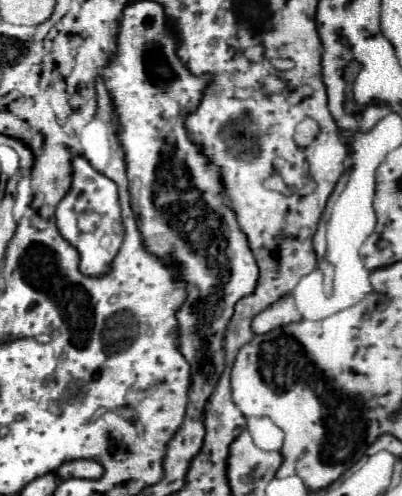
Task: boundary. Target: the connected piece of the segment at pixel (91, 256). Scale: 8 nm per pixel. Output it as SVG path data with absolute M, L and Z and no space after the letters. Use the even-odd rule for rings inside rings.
M84 157L72 159L72 187L56 209L56 225L58 225L60 235L78 251L80 271L84 275L96 277L96 275L108 273L110 263L116 257L116 253L122 245L122 239L124 239L118 189L116 189L116 183L112 179L98 173ZM90 215L93 215L93 227L91 227L91 231L83 233L78 228L78 220L86 219L89 224Z

